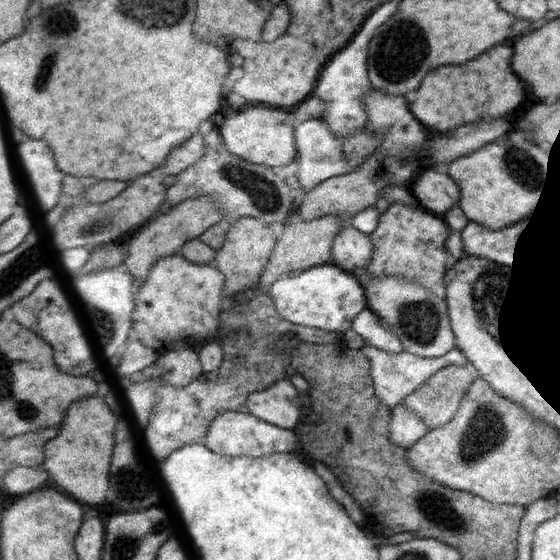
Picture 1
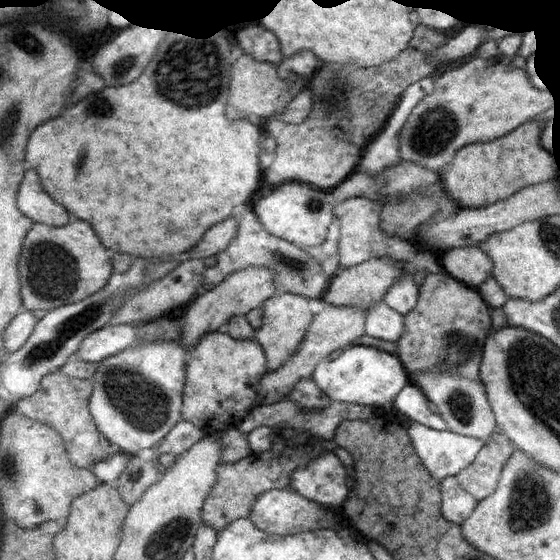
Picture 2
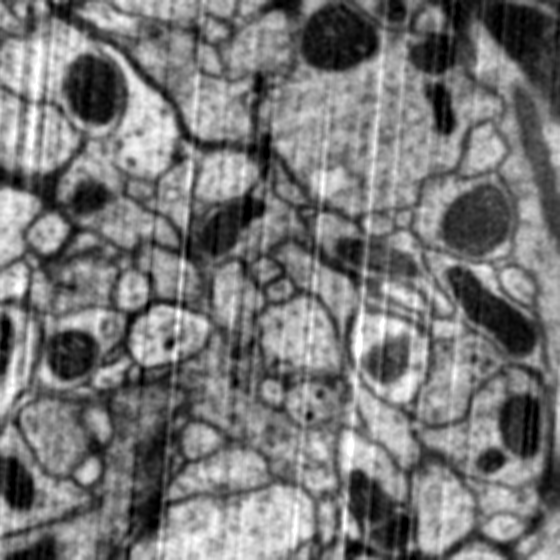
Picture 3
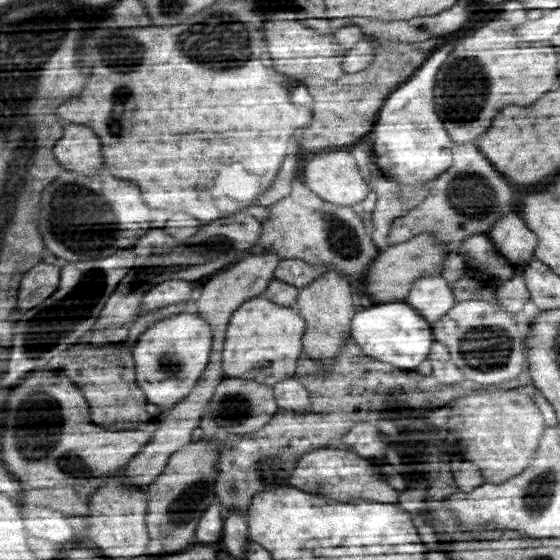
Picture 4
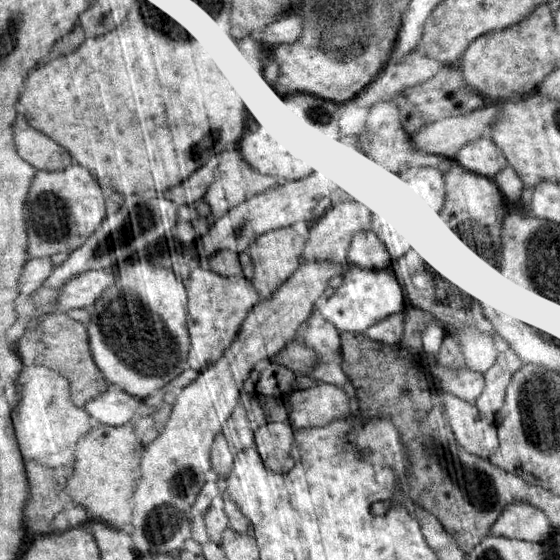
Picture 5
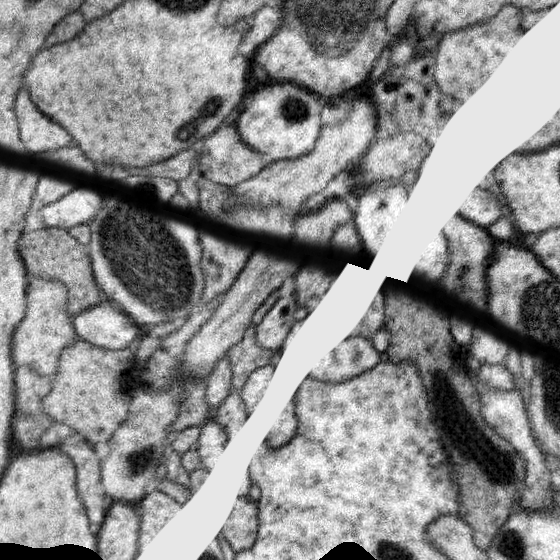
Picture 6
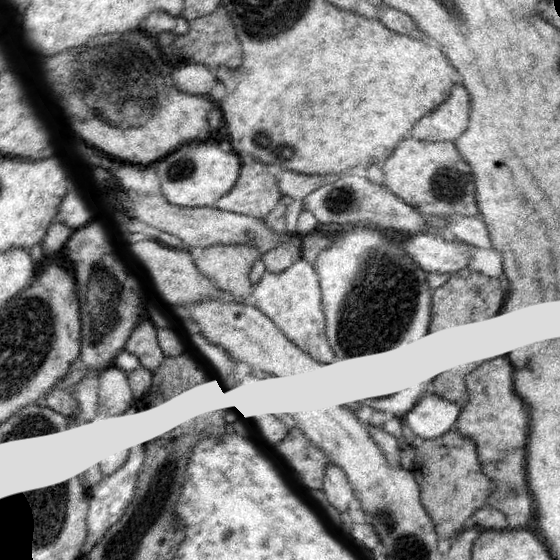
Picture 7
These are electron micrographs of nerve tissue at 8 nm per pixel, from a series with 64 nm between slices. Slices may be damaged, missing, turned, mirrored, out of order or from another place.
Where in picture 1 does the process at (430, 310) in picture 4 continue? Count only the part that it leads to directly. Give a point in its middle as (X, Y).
(352, 249)

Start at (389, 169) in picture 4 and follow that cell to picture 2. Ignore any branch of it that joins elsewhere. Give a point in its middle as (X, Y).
(384, 153)

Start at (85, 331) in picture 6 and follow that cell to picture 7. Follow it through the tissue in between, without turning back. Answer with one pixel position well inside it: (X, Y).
(430, 418)

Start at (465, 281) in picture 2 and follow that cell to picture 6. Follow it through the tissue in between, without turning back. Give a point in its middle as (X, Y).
(484, 208)

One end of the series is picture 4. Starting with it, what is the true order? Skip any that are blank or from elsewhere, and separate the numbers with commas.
4, 3, 1, 2, 5, 7, 6

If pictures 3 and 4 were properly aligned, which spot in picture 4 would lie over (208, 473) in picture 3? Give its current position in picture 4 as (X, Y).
(351, 473)

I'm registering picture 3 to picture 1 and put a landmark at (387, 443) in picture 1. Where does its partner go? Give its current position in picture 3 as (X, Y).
(96, 477)

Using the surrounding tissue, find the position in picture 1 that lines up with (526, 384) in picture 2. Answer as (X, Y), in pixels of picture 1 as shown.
(488, 306)

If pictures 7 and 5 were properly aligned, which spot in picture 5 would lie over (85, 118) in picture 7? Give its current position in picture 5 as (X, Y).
(380, 40)

